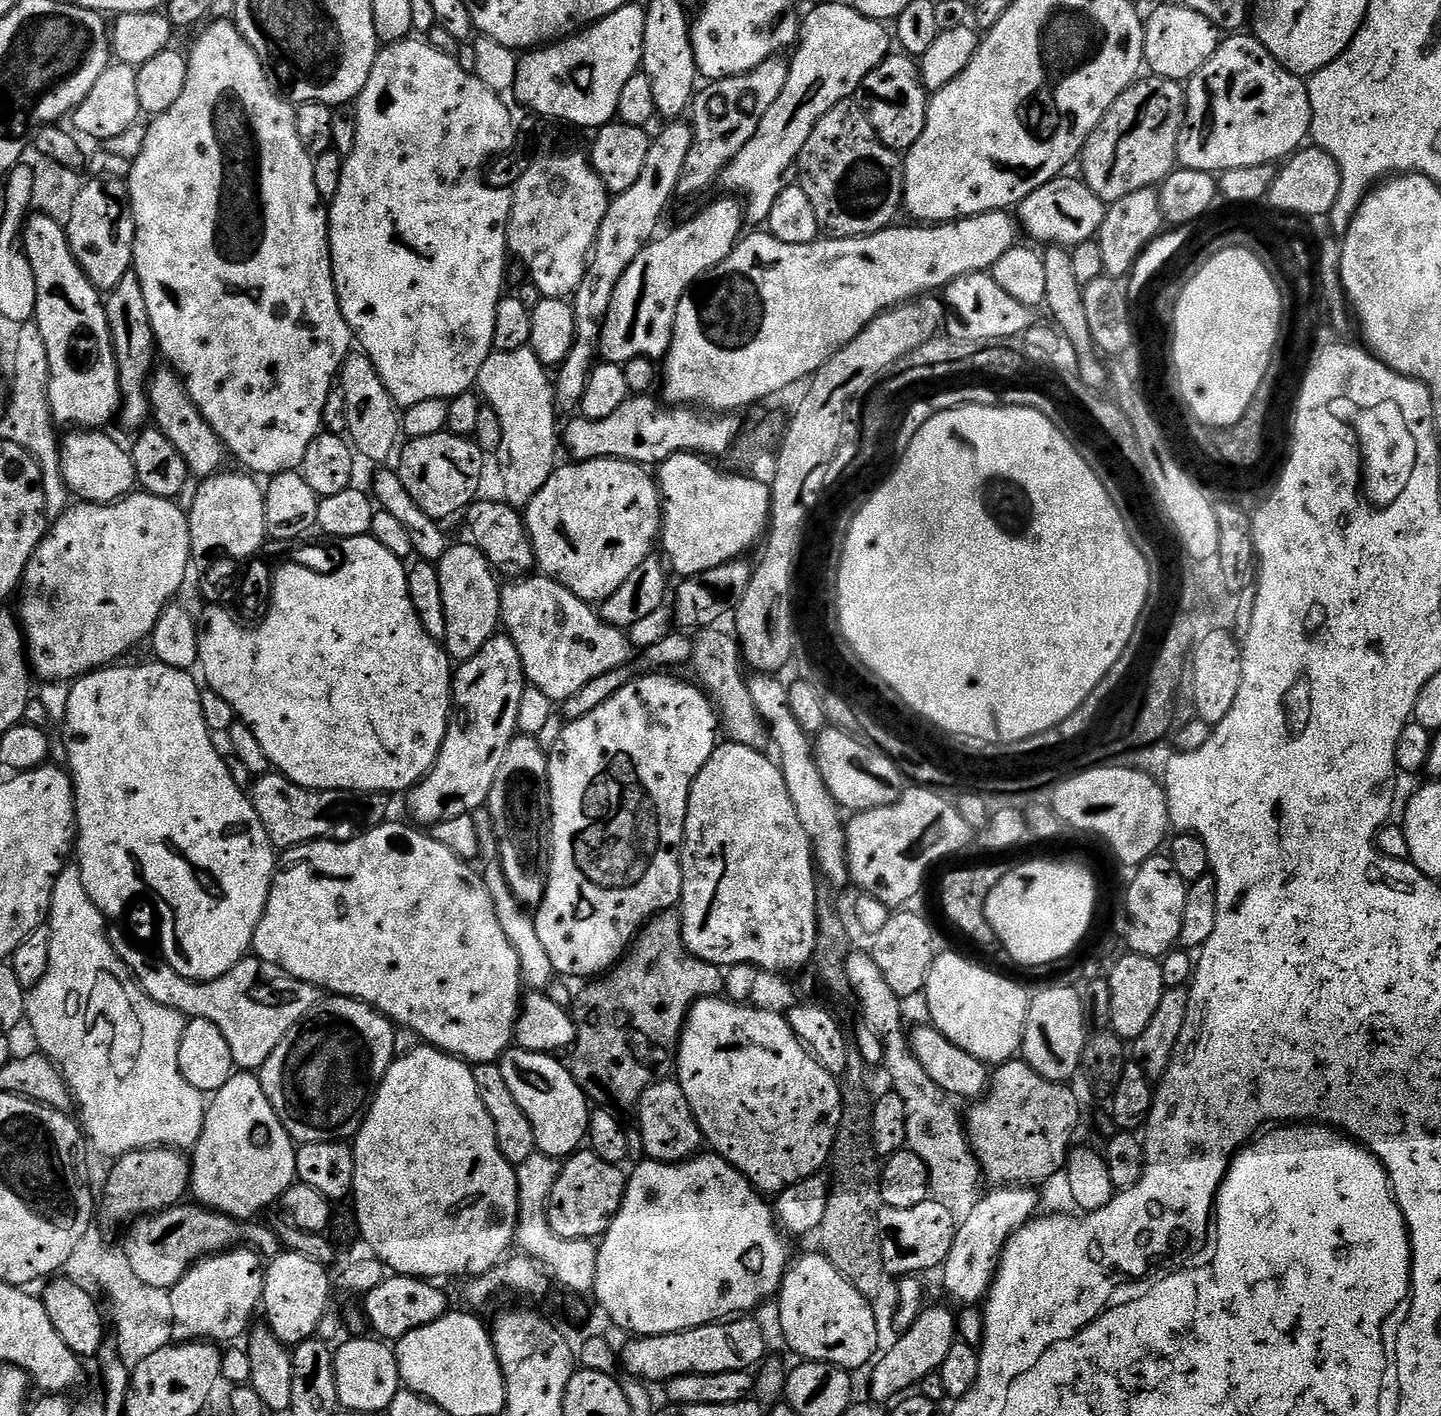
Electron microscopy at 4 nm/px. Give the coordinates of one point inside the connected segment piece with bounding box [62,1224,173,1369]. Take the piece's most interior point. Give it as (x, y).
(144, 1323)

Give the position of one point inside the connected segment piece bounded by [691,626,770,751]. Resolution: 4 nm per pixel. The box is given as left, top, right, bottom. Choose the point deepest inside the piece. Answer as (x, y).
(717, 660)

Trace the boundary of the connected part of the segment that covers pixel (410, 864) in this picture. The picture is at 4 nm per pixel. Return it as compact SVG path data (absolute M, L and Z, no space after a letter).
M385 822L379 828L361 831L353 840L339 844L336 838L314 840L311 844L300 844L287 849L279 857L276 875L272 878L272 889L266 902L266 910L258 922L258 930L252 939L251 951L255 959L265 965L281 968L285 977L312 984L333 996L349 996L377 1008L393 1025L414 1030L425 1045L440 1049L450 1056L459 1056L469 1065L490 1064L513 1047L516 1034L516 1018L522 1003L522 981L518 954L498 922L492 895L488 893L485 877L472 869L471 863L460 860L442 842L438 842L427 831L419 827L407 828L404 824Z

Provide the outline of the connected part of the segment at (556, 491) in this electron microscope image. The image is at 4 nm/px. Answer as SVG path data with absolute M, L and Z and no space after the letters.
M581 460L561 463L527 504L524 526L532 539L536 568L557 580L566 590L589 602L603 602L638 570L649 563L652 547L657 547L664 522L660 486L647 467L632 460Z

